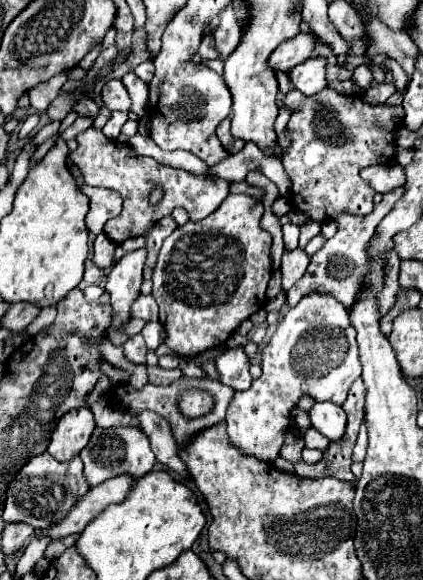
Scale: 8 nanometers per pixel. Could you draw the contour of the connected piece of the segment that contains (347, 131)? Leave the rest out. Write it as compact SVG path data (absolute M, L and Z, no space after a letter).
M329 87L317 95L303 95L299 89L291 89L283 97L283 105L291 109L287 123L289 147L283 155L283 167L293 183L291 207L319 223L335 219L339 213L371 213L375 191L359 177L359 171L367 165L395 159L395 141L405 119L403 107L369 105L357 95L341 95Z

